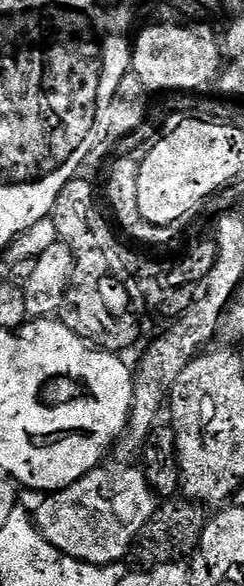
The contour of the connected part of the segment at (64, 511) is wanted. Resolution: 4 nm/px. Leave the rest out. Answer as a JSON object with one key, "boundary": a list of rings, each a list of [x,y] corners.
{"boundary":[[[107,466],[94,468],[77,482],[69,487],[62,488],[60,492],[44,495],[39,509],[34,509],[33,523],[39,533],[50,542],[61,554],[69,558],[77,558],[86,564],[118,564],[128,559],[131,543],[137,538],[141,526],[149,522],[155,513],[157,497],[149,486],[147,473],[139,466],[119,466],[110,472]]]}

